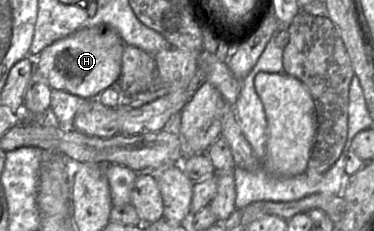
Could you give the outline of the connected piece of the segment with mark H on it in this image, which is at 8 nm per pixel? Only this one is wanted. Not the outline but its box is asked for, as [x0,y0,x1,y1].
[35,28,125,100]

